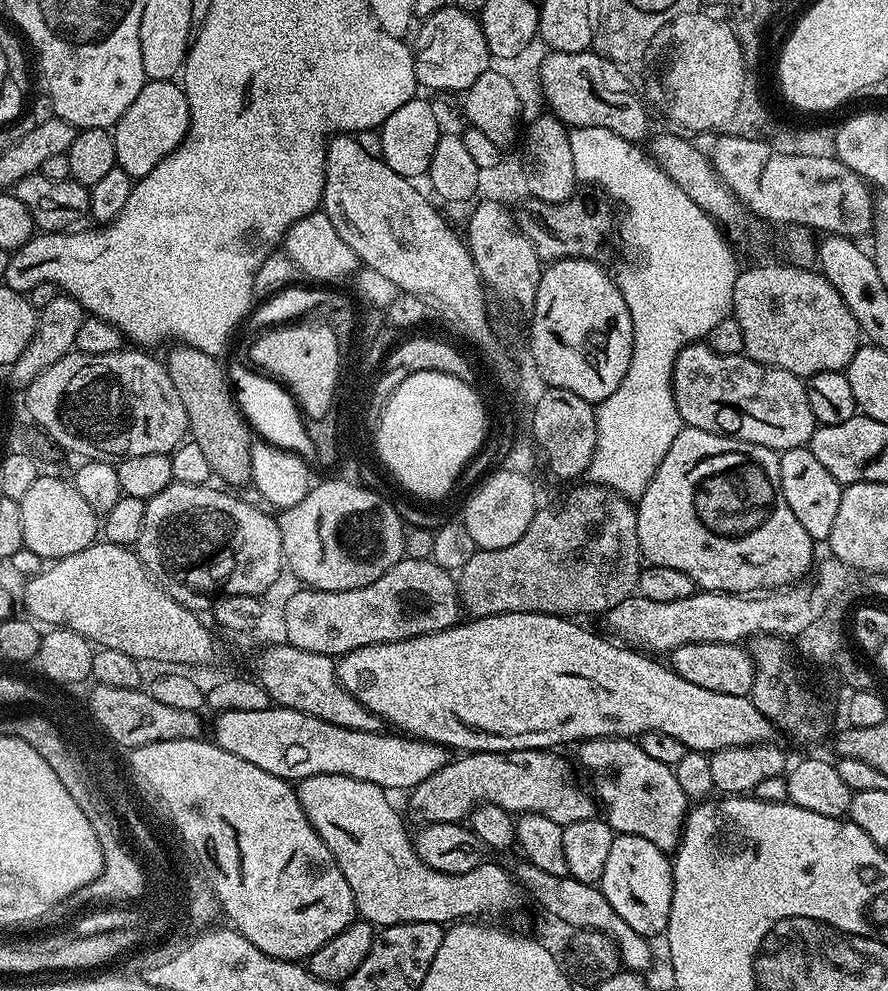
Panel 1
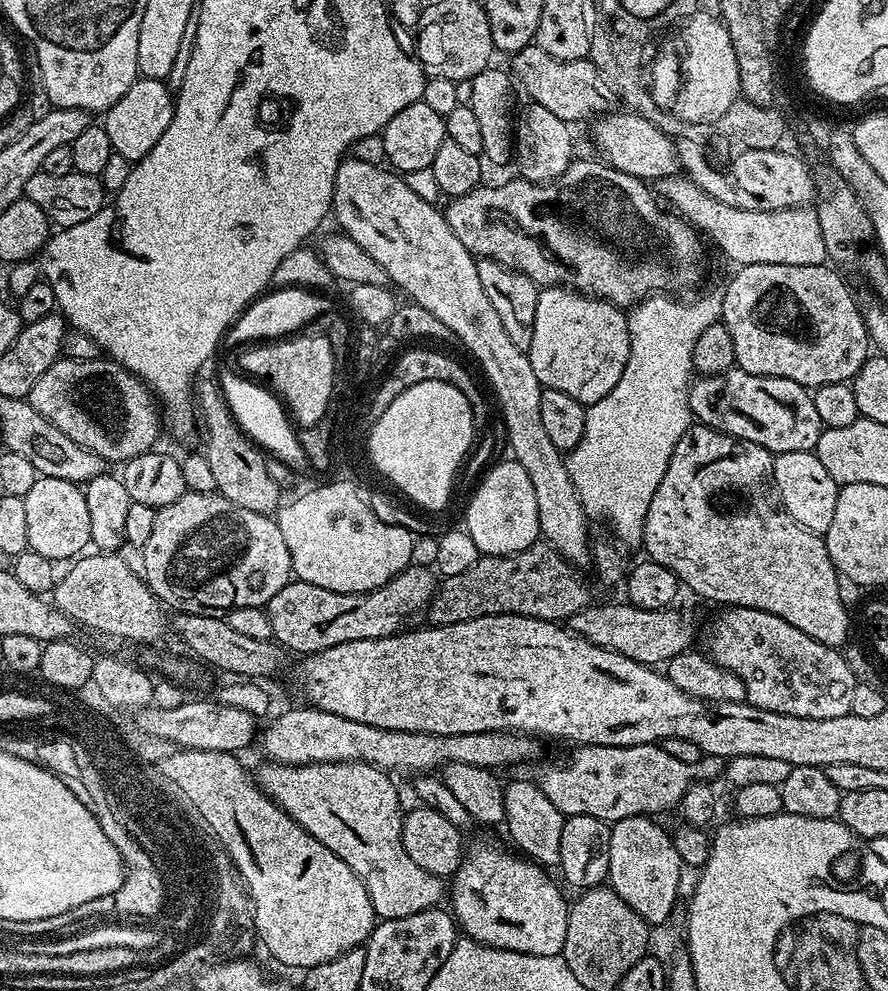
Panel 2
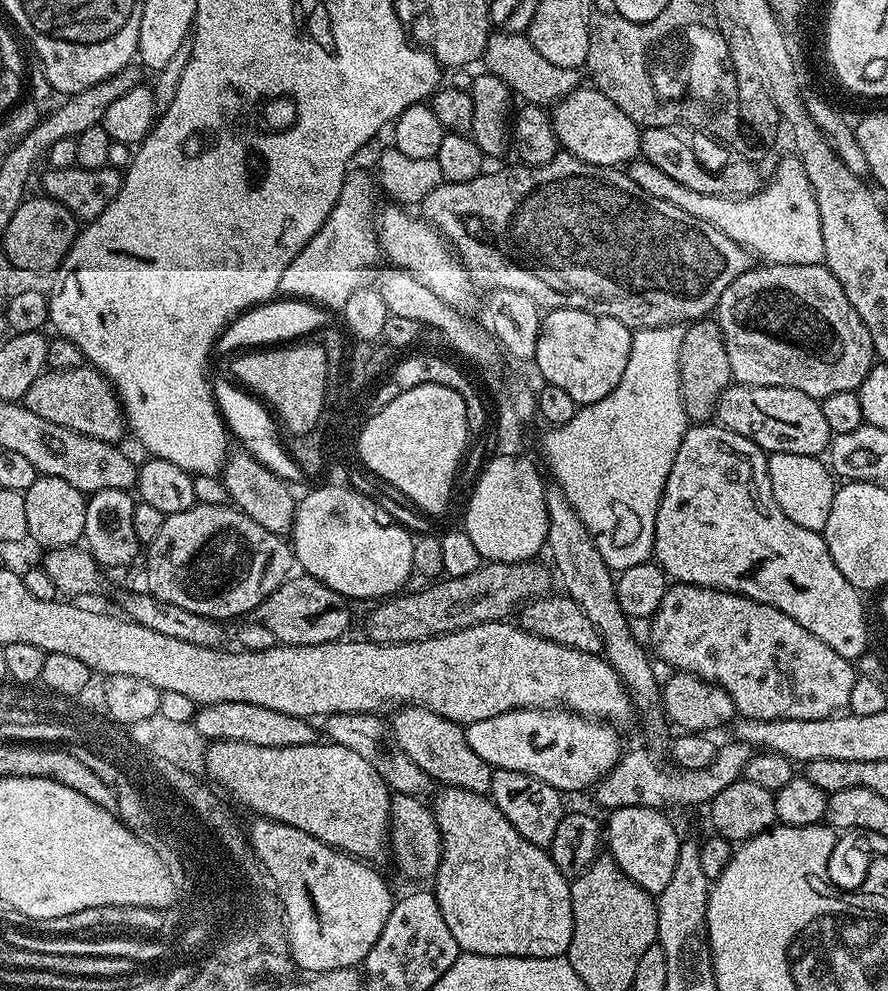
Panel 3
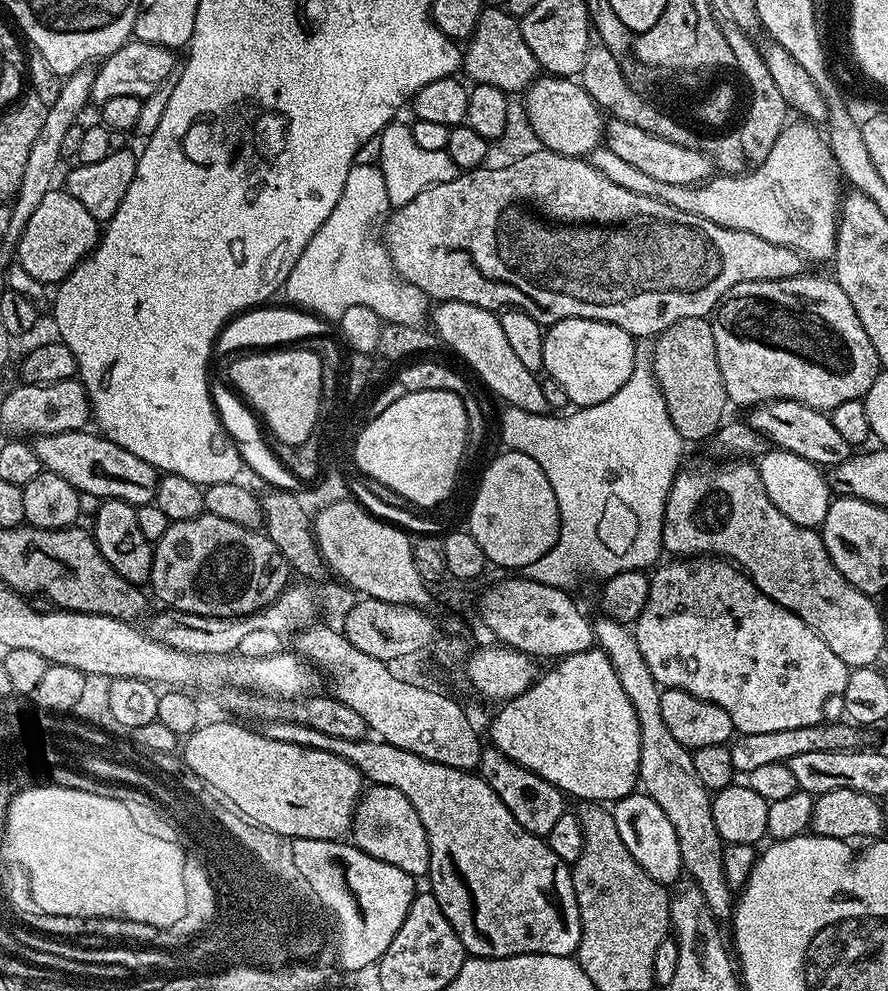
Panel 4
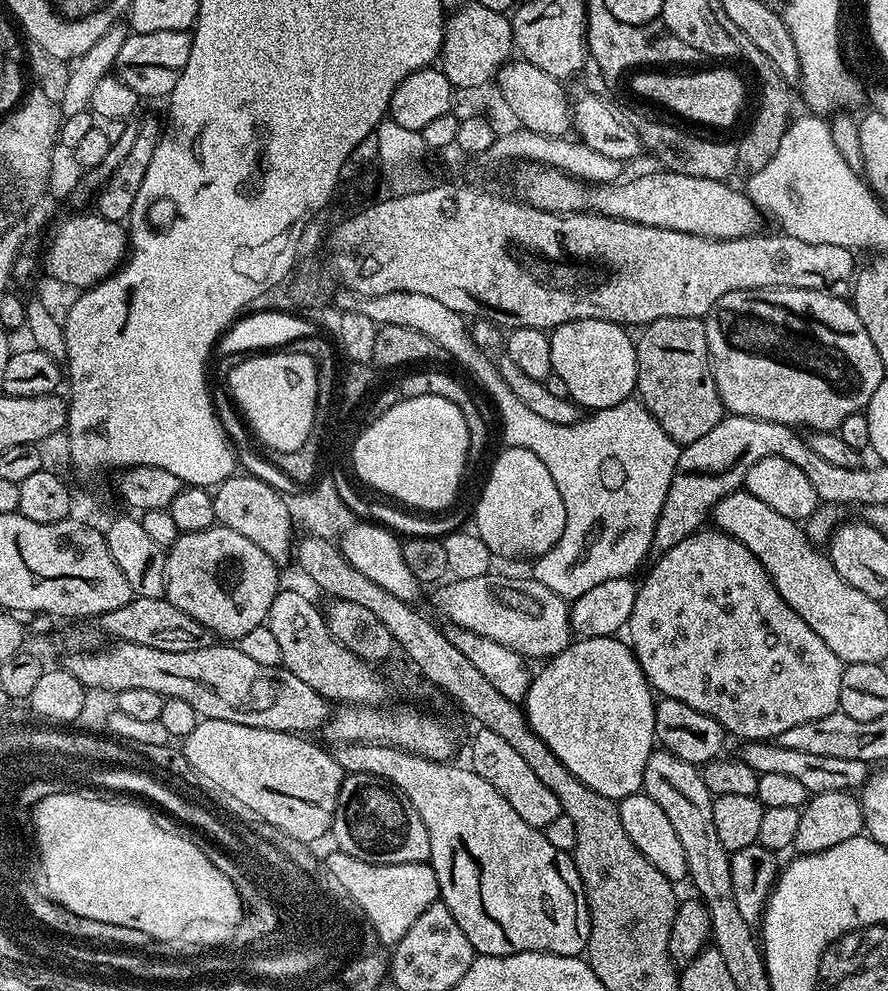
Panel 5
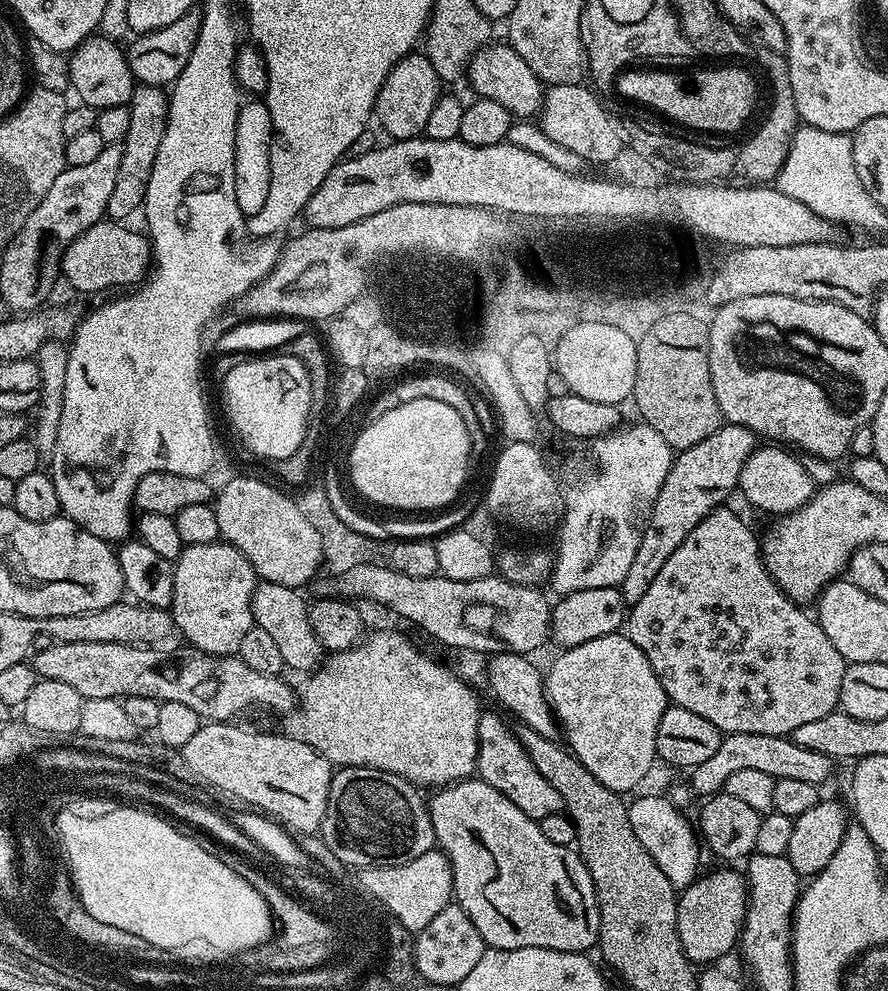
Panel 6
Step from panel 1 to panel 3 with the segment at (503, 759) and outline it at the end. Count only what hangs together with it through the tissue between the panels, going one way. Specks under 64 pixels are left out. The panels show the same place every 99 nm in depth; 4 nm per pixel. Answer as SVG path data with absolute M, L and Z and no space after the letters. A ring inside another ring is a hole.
M729 739L729 744L721 743L716 750L714 762L702 766L702 770L686 770L659 764L648 752L625 751L620 761L595 785L596 800L605 810L642 806L643 808L692 808L695 804L707 805L726 786L738 782L744 774L744 767L753 758L754 749L740 740Z

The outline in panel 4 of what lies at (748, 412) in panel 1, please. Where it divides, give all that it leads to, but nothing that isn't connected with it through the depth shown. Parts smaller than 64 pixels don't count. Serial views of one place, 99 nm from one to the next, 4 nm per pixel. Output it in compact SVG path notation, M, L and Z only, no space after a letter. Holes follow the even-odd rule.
M769 400L749 412L752 413L746 416L747 423L767 439L769 436L775 447L798 454L817 466L835 466L847 460L850 455L850 445L838 435L838 430L834 430L831 415L827 412L820 412L793 400Z

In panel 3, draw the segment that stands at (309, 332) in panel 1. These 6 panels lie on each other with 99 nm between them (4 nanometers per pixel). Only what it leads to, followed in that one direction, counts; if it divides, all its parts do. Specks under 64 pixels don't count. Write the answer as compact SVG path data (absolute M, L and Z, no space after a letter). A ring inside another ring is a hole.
M296 342L291 346L268 346L263 350L248 350L241 354L238 362L234 362L230 372L248 392L271 409L275 419L283 427L285 424L293 437L305 436L314 430L330 392L328 359L319 344Z

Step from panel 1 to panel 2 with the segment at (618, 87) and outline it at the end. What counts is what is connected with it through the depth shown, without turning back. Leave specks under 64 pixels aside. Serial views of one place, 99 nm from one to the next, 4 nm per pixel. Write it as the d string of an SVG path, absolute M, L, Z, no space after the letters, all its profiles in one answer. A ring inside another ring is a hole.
M533 42L514 53L511 60L511 75L518 81L520 88L524 87L524 92L528 95L527 99L537 103L538 106L546 106L546 110L558 114L558 118L569 122L588 119L591 121L617 107L617 92L610 88L598 66L594 66L587 58L559 60L546 54L546 50L542 50Z

